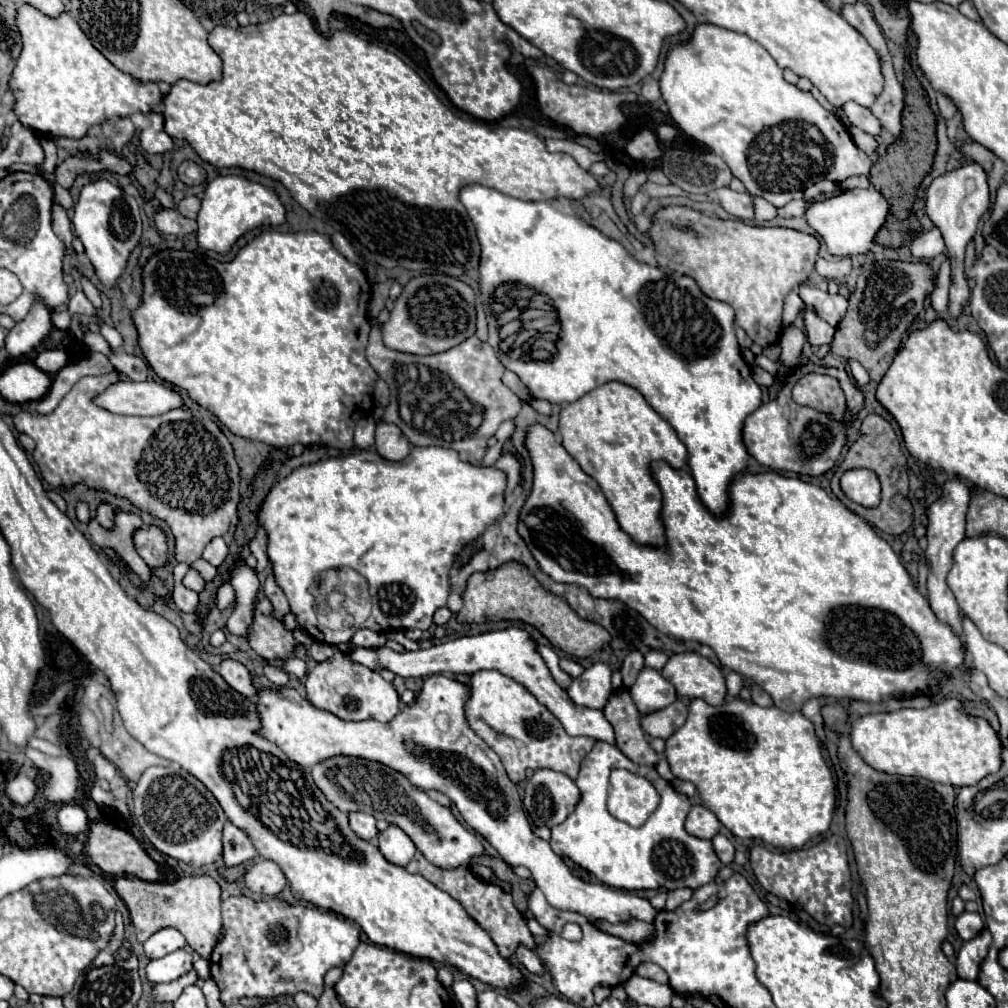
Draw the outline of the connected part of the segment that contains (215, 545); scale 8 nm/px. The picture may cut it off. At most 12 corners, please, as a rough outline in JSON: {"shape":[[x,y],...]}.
{"shape":[[216,537],[206,545],[202,557],[214,567],[228,557],[226,541]]}

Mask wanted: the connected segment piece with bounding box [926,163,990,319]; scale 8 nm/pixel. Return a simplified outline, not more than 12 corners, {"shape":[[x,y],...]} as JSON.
{"shape":[[978,163],[934,179],[926,213],[952,265],[948,313],[970,299],[964,251],[990,205]]}

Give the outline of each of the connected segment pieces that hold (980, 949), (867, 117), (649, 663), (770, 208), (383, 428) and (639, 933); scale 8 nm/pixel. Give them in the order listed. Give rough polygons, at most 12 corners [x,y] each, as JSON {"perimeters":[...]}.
{"perimeters":[[[984,929],[958,953],[960,979],[976,981],[992,935]],[[846,103],[844,113],[854,127],[880,135],[882,125],[870,109]],[[648,651],[644,665],[658,671],[668,657],[662,651]],[[754,199],[756,219],[770,221],[778,215],[772,203]],[[376,425],[376,449],[402,461],[412,445],[396,425]],[[596,921],[596,927],[630,943],[654,935],[652,923]]]}

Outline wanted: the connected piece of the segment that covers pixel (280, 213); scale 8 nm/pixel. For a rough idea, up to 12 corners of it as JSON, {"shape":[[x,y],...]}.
{"shape":[[238,175],[208,183],[196,241],[230,253],[260,225],[282,225],[278,195]]}

